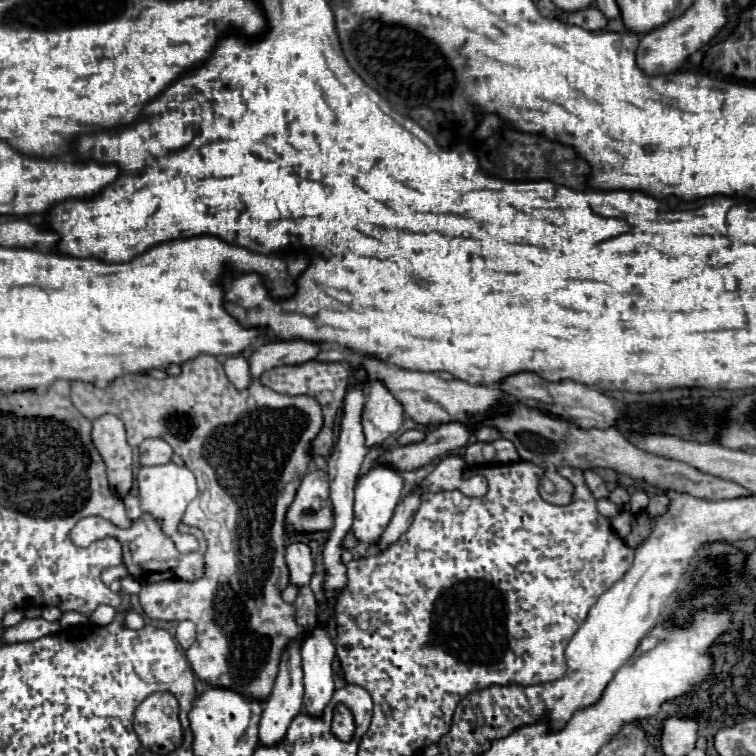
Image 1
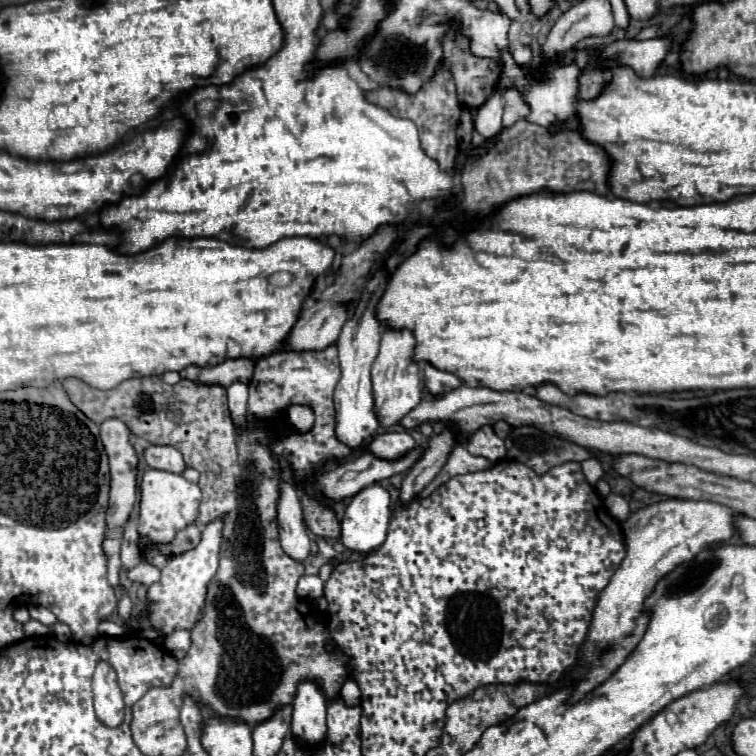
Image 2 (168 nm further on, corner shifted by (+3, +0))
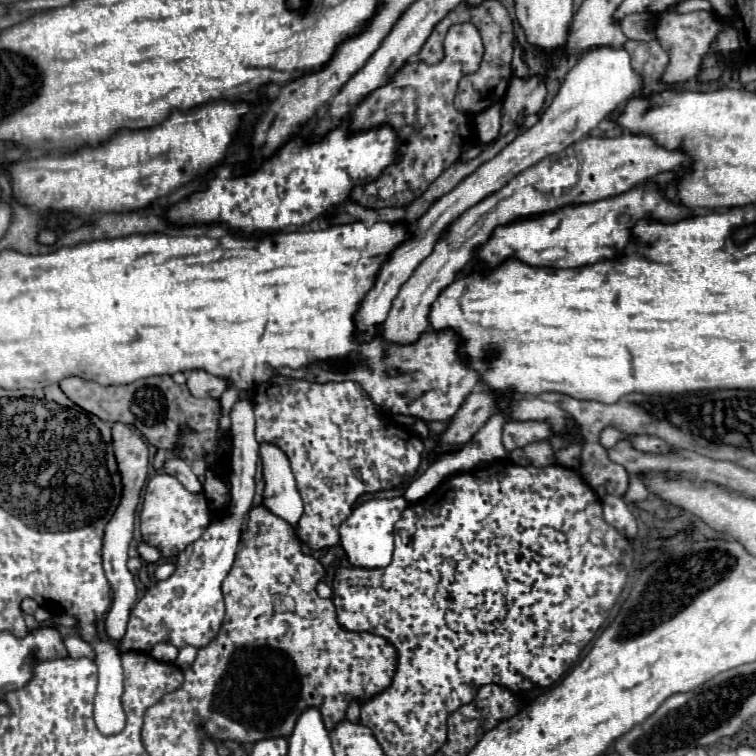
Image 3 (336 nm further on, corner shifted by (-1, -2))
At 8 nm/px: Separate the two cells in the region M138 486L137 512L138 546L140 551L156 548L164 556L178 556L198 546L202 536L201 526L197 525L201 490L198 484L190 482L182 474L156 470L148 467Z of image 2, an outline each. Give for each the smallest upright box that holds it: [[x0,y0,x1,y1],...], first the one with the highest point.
[[137,467,201,543],[137,523,201,557]]

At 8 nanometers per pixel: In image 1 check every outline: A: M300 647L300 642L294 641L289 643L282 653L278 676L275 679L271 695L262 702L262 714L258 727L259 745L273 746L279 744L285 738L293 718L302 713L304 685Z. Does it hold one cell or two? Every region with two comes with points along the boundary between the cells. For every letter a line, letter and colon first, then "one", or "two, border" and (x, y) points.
A: one

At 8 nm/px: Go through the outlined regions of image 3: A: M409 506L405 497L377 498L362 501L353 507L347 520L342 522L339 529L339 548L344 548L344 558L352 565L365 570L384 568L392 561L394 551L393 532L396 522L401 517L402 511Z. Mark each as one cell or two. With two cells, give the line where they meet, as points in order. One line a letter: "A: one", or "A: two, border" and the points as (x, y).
A: one

